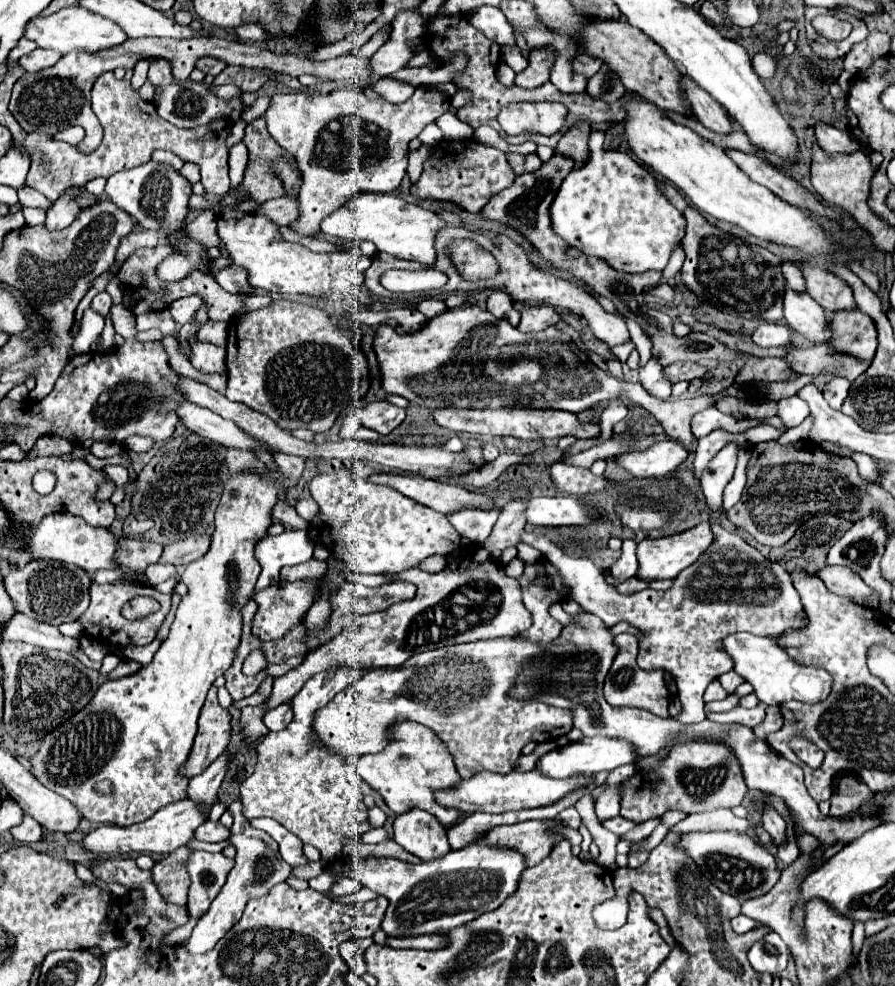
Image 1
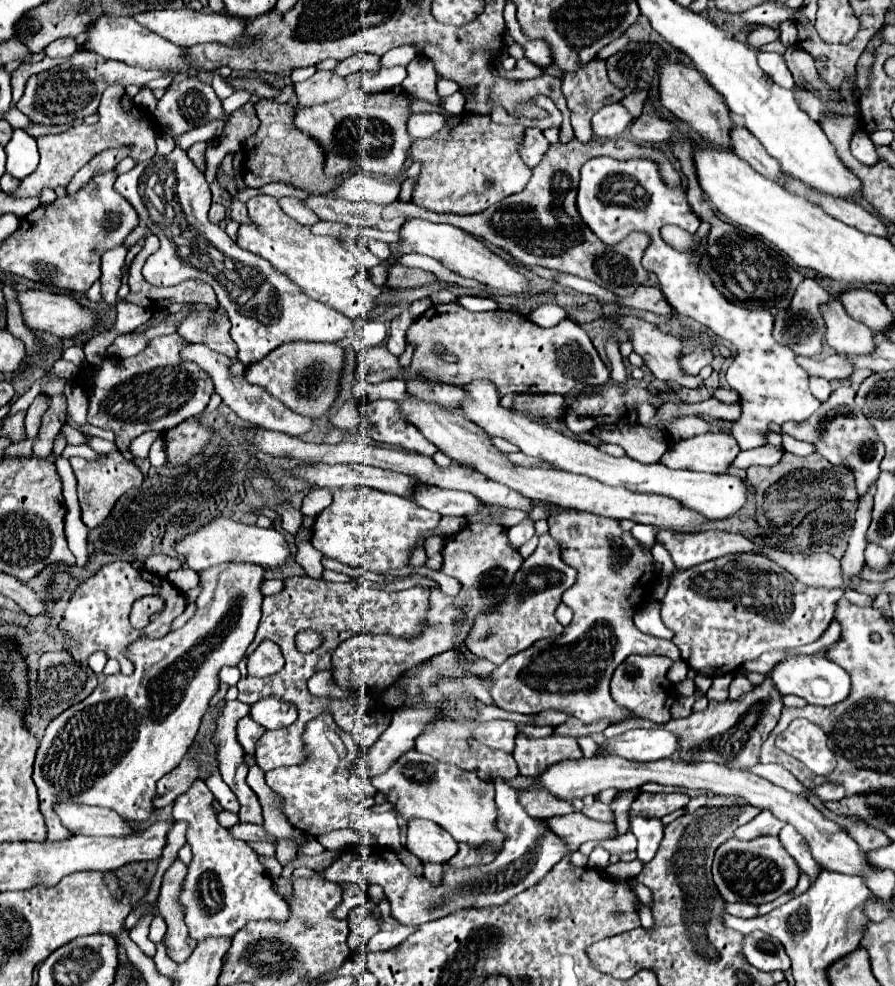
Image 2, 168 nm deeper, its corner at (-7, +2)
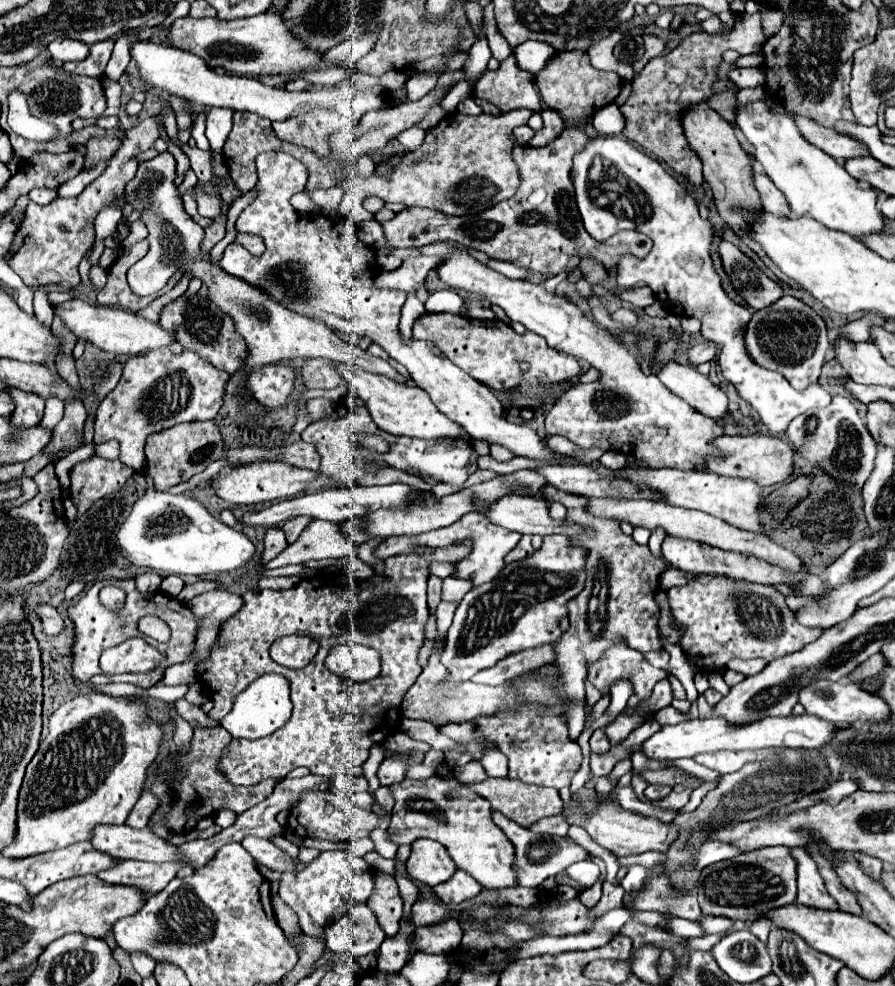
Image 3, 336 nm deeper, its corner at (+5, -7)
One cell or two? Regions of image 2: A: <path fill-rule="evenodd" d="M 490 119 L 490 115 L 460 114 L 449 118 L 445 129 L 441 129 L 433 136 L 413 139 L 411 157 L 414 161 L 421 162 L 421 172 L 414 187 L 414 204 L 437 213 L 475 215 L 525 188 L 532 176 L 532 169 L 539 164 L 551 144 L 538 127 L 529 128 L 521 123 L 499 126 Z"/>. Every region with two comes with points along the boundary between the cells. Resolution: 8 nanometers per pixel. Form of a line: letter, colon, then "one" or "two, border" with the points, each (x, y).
A: two, border (525, 127), (516, 151), (519, 157), (531, 169)

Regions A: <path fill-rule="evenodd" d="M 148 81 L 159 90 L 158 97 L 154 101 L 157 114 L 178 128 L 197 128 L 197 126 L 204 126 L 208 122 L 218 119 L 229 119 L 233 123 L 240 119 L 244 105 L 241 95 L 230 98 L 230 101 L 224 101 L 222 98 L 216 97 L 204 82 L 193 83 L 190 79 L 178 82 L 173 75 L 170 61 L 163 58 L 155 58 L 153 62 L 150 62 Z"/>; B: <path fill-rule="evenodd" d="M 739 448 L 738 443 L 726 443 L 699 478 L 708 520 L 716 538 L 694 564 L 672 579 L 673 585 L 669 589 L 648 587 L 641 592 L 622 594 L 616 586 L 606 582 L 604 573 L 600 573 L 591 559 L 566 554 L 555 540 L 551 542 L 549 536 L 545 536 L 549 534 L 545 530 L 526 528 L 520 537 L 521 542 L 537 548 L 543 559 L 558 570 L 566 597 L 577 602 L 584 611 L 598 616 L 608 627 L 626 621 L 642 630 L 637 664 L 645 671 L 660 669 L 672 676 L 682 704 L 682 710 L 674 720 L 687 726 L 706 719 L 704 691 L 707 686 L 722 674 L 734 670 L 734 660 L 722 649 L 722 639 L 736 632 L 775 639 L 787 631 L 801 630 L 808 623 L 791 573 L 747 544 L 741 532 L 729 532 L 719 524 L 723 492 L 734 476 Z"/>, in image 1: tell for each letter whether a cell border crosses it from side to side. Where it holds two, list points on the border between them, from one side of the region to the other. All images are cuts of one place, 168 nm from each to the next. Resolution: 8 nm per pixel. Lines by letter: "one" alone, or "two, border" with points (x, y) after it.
A: one
B: one

